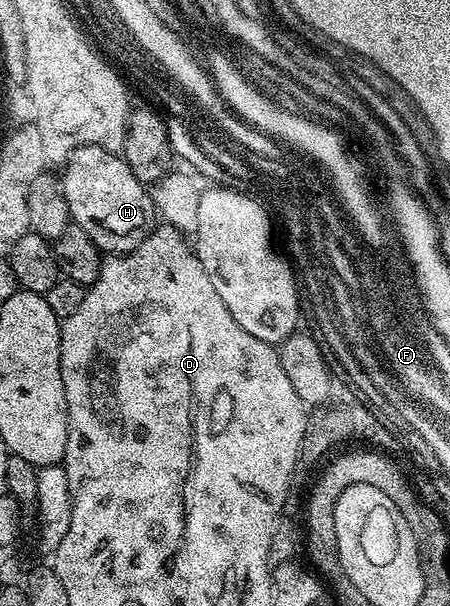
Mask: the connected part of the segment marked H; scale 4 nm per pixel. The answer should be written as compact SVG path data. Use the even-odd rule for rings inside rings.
M82 146L66 159L64 169L66 171L61 171L60 177L64 188L64 198L68 200L70 221L77 229L85 232L96 243L99 250L110 256L130 254L155 229L156 211L147 183L131 177L127 165L116 158L114 151L105 150L102 146Z

